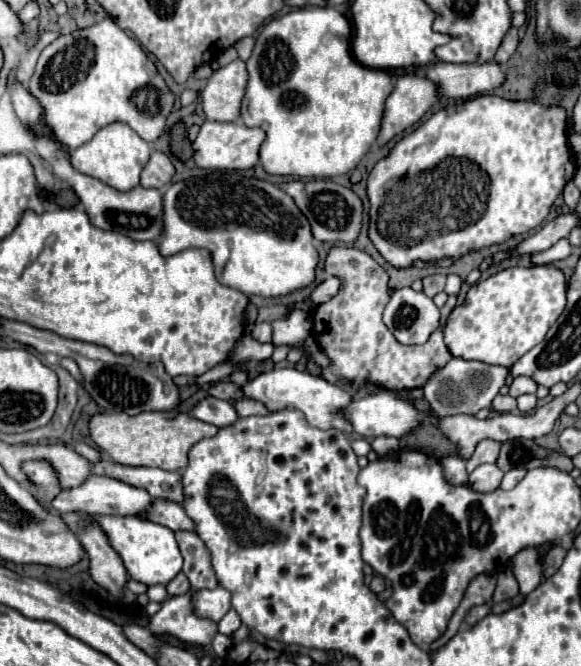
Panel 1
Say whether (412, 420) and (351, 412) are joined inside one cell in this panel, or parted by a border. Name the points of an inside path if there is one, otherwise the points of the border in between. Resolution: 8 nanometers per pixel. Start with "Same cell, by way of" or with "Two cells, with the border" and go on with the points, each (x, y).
Same cell, by way of (381, 419)

